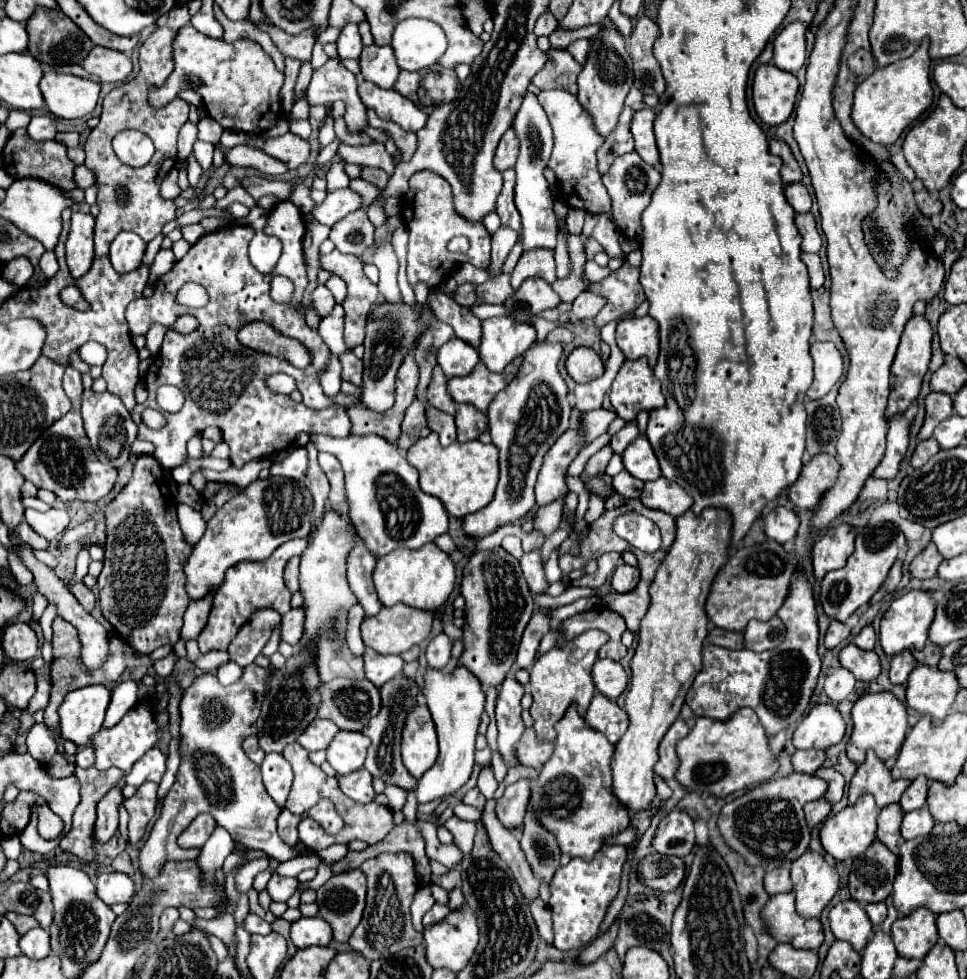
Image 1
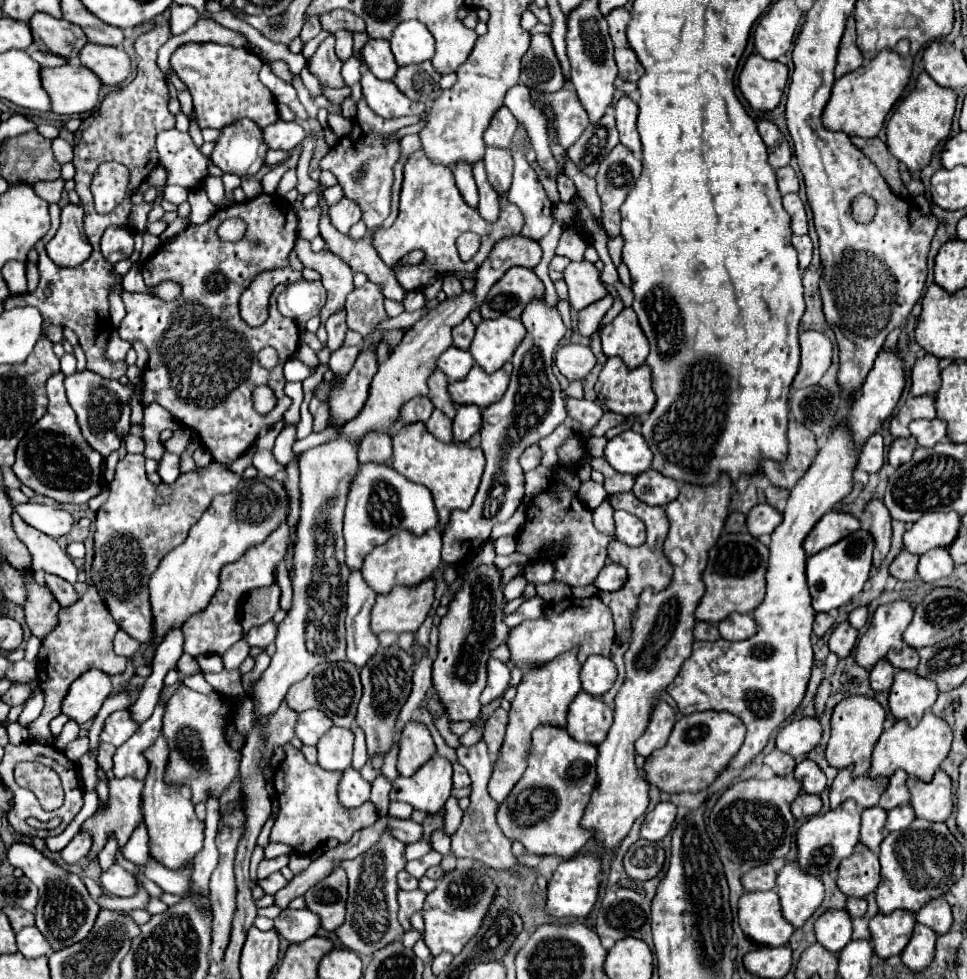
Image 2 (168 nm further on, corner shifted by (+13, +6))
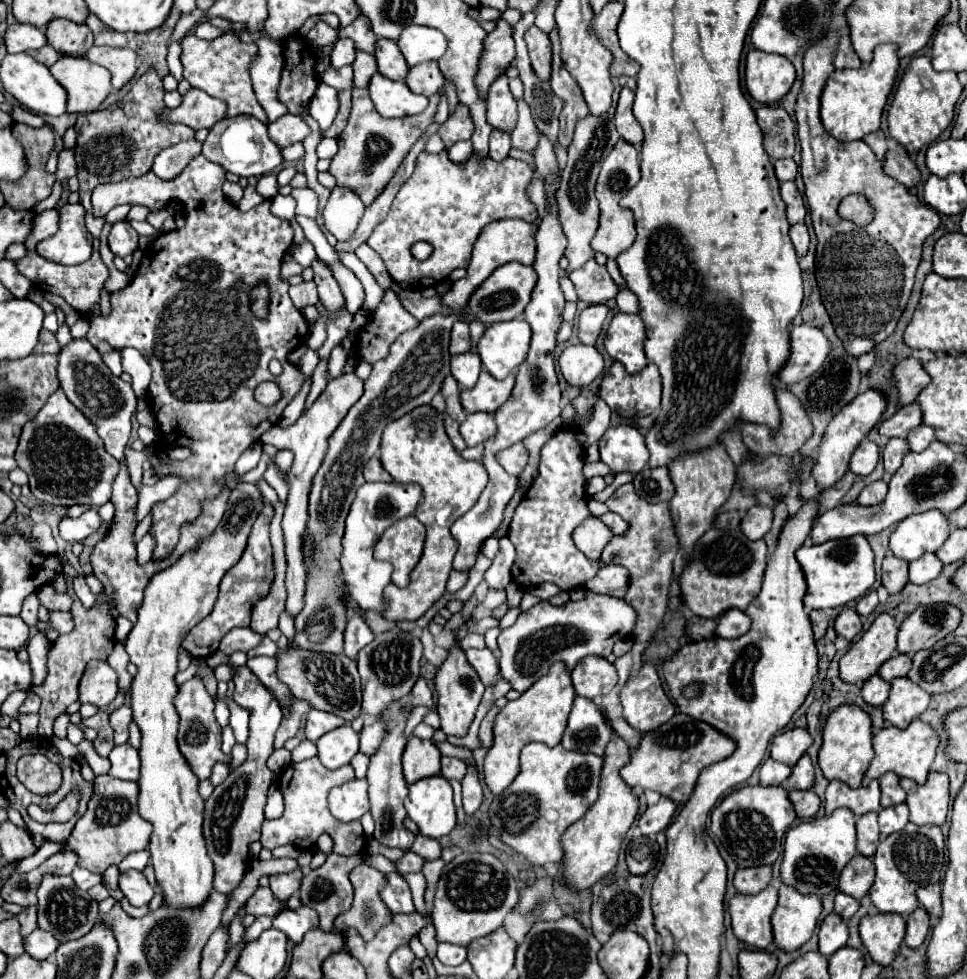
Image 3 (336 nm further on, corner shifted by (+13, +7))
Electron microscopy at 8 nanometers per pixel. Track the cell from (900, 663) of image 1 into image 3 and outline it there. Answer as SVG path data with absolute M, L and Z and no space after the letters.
M872 675L872 679L868 679L868 683L864 683L862 687L862 697L870 705L882 705L888 699L888 693L890 693L890 683L880 679L880 675Z

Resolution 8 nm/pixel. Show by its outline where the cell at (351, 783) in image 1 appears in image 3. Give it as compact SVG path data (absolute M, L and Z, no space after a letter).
M352 779L340 787L334 787L328 795L330 811L336 819L348 823L360 819L368 809L368 781L366 779Z

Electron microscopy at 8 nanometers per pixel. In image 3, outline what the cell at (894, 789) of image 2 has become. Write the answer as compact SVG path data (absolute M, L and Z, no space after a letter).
M892 771L880 777L880 789L882 789L880 805L882 807L890 807L890 805L898 805L898 803L906 801L906 793L898 781L900 781L900 777Z

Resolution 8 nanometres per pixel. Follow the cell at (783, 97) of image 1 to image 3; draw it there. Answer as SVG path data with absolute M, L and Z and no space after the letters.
M750 49L746 57L746 89L758 103L780 101L796 79L794 65L782 55L768 55L758 49Z

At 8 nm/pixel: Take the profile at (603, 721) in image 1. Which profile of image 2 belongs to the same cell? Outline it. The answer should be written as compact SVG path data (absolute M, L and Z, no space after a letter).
M582 690L568 708L566 730L574 740L598 746L606 740L612 720L612 710L600 698L594 698Z

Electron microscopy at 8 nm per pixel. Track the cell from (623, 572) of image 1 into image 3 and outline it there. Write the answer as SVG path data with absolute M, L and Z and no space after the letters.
M602 565L596 577L586 583L586 589L622 599L628 589L628 569L622 565Z

